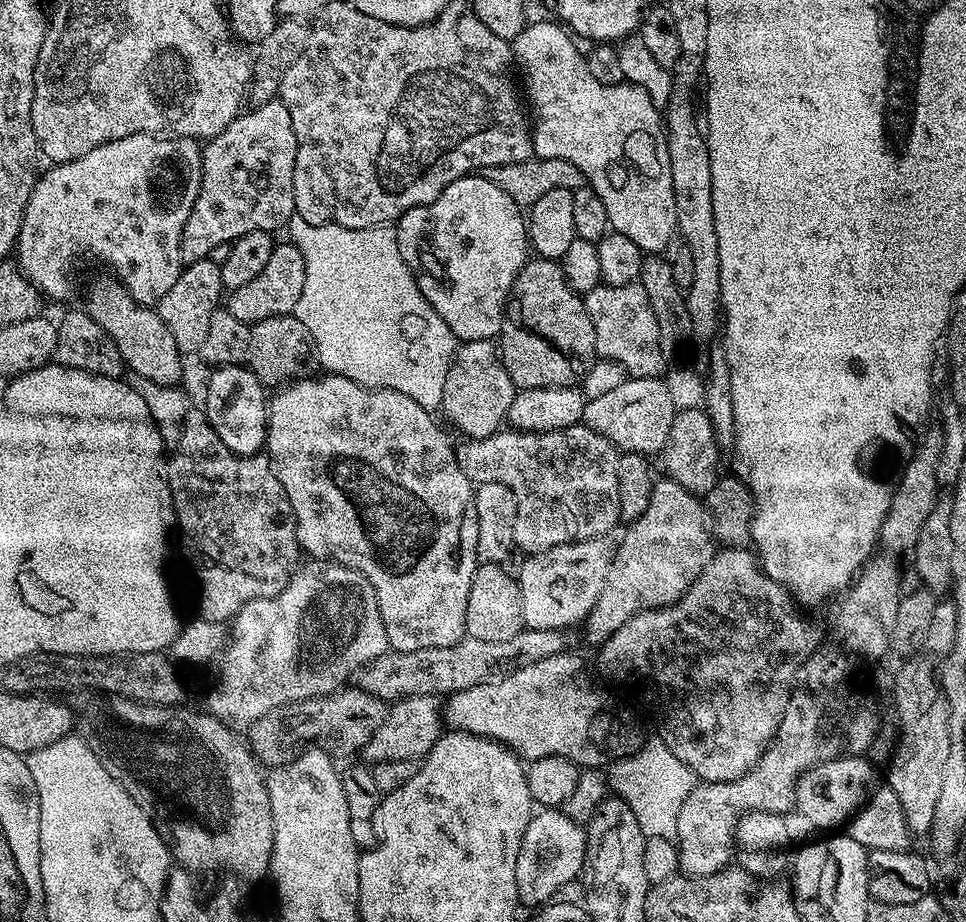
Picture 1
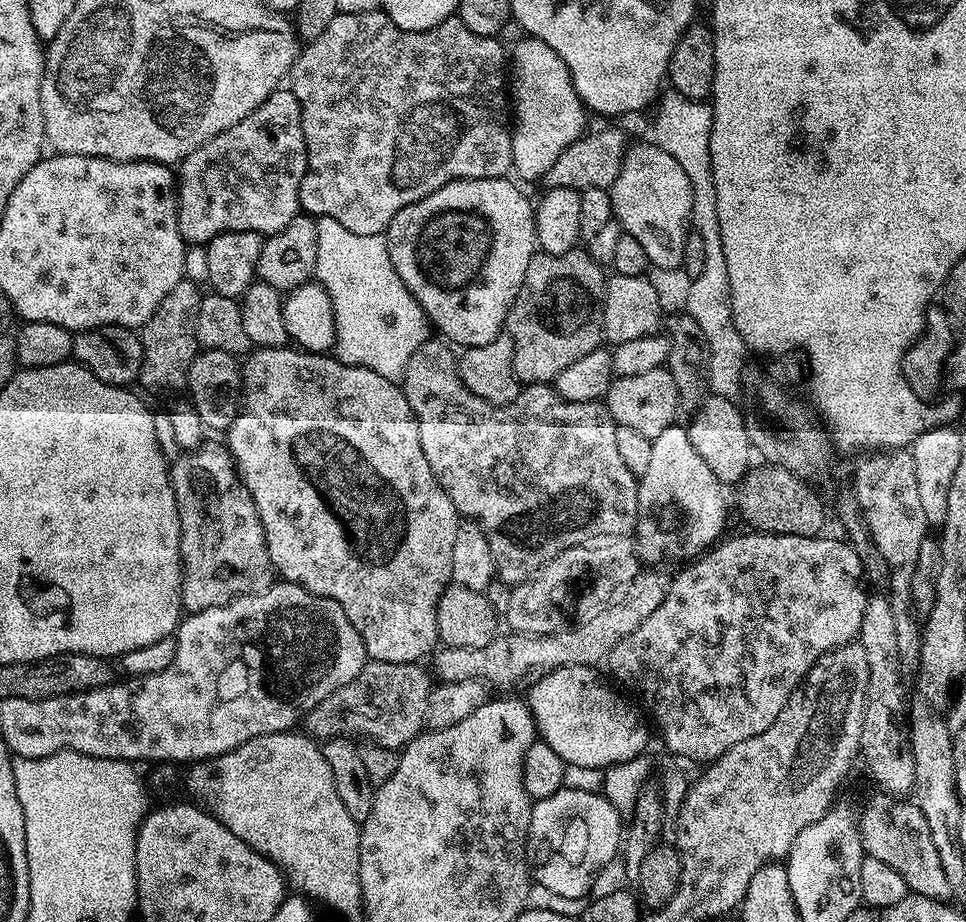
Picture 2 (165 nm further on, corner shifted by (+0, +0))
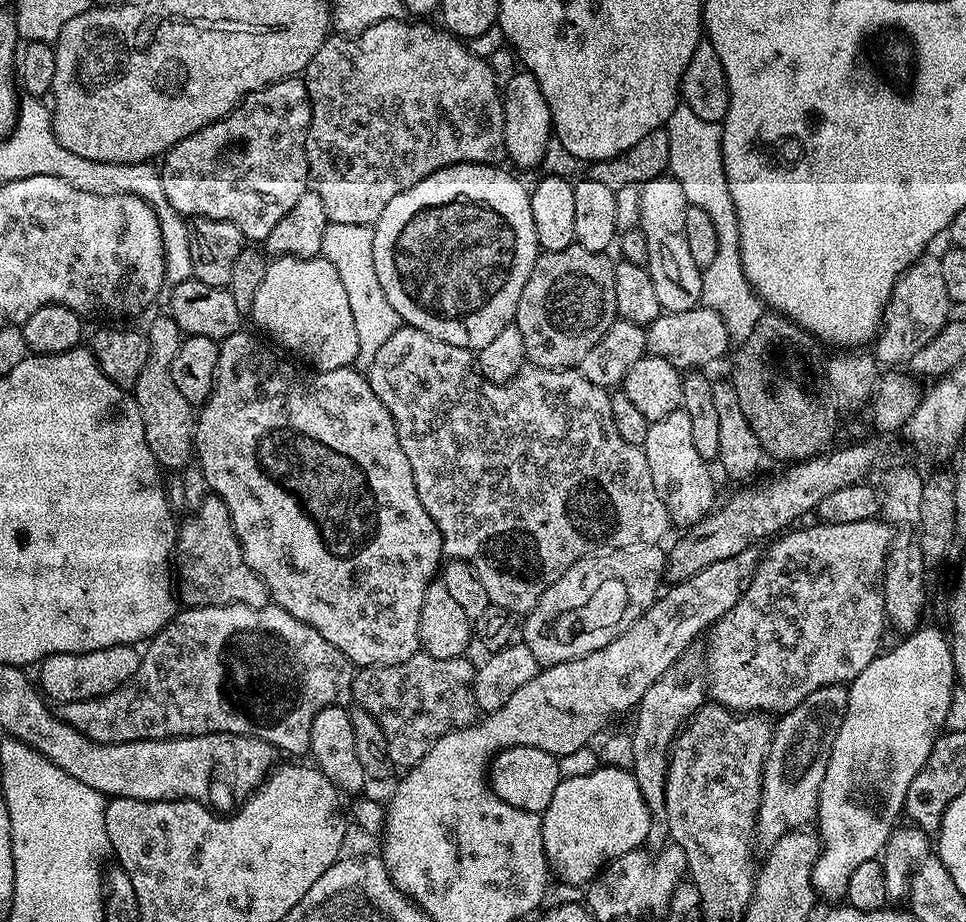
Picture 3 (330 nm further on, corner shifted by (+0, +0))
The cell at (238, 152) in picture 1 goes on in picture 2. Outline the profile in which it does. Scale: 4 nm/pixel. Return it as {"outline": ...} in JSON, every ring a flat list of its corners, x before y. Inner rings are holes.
{"outline":[[291,90,271,92,266,102,258,106,258,110,246,114,242,122,230,126,230,130,222,130,222,134,210,138,185,160,180,161,176,186,176,217,185,245,204,246,218,234,234,230,259,232,265,238,274,235,301,211,300,183,307,169,306,142,302,134,302,114,298,98,294,98]]}

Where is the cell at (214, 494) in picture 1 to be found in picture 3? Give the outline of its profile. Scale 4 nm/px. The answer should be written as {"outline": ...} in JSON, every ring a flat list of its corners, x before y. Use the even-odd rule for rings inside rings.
{"outline":[[209,494,202,502,202,506,191,509,187,513,188,517,185,520,181,519,178,524,178,531,176,533,176,551,174,553,174,580,178,585,178,600,181,605,188,608,213,608,216,604,249,604,251,608,262,608,269,603,270,597,268,588,262,582,262,578,254,570,250,570,250,566,244,563,244,555,240,549,240,540,236,537,236,531,232,525,230,518,230,510,226,510,226,502,222,502,219,496]]}

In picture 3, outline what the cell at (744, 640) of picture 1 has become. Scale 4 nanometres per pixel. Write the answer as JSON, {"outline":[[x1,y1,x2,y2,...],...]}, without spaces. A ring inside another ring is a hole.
{"outline":[[880,518,863,520,862,522,838,522,837,524,815,523,809,528,797,527,795,530,785,531,775,541,777,544,769,552,765,551,761,555,760,562,756,565,756,573,750,586,746,586,742,598,738,598,734,607,722,619,717,620,707,633,709,636,708,652,706,648,706,681,708,680,706,692,715,703,720,704,723,708,730,708,734,712,758,712,761,714,789,712,794,710,794,706,801,704,807,696,814,694,814,690,818,690,822,686,847,685,854,678,858,678,858,674,862,674,862,670,866,670,866,666,870,666,870,662,881,651,880,635,883,634,884,628,886,629,884,567,886,566,888,550,892,547,893,538,889,525]]}

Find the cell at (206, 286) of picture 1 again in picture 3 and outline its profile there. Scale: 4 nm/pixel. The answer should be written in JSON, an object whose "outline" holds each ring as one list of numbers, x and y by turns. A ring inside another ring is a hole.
{"outline":[[161,314,149,328,146,328,146,335,148,337,146,366,142,366,142,374,138,374,138,382,134,389,136,405,142,414,146,430,146,446,150,446,150,454,154,454,161,469,183,470,194,460,198,412,190,402,186,402,185,396,179,392,177,384,174,383,172,363,174,354,178,354,182,333,171,316]]}

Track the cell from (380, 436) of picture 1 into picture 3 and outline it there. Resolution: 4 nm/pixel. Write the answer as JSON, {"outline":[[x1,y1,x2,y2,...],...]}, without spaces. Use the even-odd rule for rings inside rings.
{"outline":[[241,330,219,341,216,381,206,403,199,405,196,417,195,459,204,471,209,489,222,502,226,502,226,510,230,510,232,525,240,540,244,563,260,575,275,607,285,608,290,614,294,614,294,618,318,630,318,634,322,634,322,638,326,638,330,646,342,650,342,654,346,654,346,658,357,669,373,668,375,664,390,666,406,662,415,652,421,651,422,602,426,598,426,590,441,571,445,555,442,534,434,518,426,514,426,506,422,506,418,498,418,490,414,486,414,470,410,470,410,462,402,451,402,442,398,442,394,418,390,418,390,410,382,406,378,394,374,394,374,390,368,385,367,375,363,371,352,366,325,372,312,371,304,366,295,368,291,359,279,360,267,348,269,345,259,335,256,336,251,336,247,330]]}

